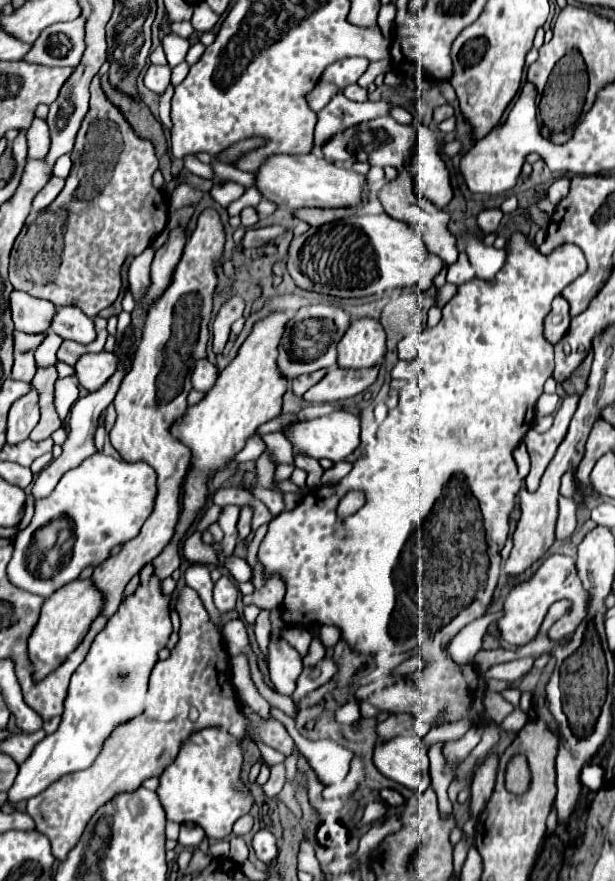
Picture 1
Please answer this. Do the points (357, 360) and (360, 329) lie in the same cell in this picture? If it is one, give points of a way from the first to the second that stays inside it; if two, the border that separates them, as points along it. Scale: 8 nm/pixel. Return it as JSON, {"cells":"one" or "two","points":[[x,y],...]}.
{"cells":"one","points":[[358,345]]}

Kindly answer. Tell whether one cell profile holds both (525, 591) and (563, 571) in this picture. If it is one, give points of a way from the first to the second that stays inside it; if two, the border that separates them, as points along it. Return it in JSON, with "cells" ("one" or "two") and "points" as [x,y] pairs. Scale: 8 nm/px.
{"cells":"one","points":[[544,589]]}

